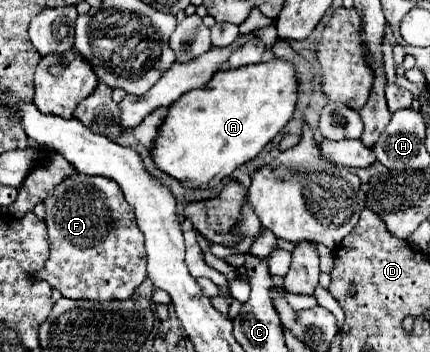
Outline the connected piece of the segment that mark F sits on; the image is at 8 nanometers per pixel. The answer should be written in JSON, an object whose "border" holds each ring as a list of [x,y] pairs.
{"border":[[[76,173],[54,189],[52,197],[44,201],[44,207],[50,257],[44,269],[38,273],[38,279],[48,281],[68,299],[90,299],[100,303],[114,299],[130,299],[134,289],[146,277],[146,249],[144,235],[134,221],[134,209],[126,203],[118,185],[114,185],[114,181],[106,177],[90,177]]]}

